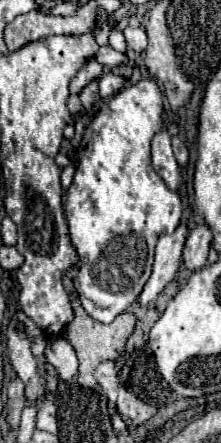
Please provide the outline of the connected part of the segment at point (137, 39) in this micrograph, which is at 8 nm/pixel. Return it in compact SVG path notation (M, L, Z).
M126 26L126 28L122 30L122 34L124 34L128 46L130 46L134 52L144 52L144 50L146 50L146 32L144 32L142 26L140 26L140 28L130 28L130 26Z

